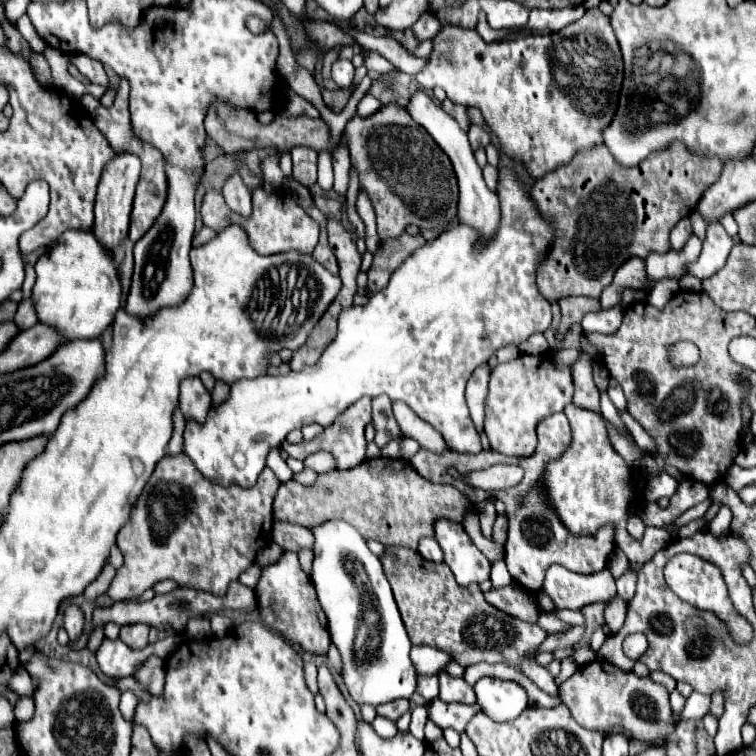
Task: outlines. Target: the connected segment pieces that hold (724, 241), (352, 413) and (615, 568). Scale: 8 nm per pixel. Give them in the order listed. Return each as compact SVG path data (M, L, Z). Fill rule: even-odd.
M718 222L708 224L702 252L696 262L686 266L686 274L692 274L700 280L712 276L714 272L718 272L724 266L732 244L734 244L734 240L728 236L728 232L722 228L722 224L718 224Z
M360 398L356 404L352 404L346 412L342 412L328 428L324 428L322 434L318 434L314 440L310 442L300 442L300 444L290 444L290 442L282 442L280 448L288 452L288 456L304 460L306 456L314 454L314 452L328 452L334 456L336 460L336 470L352 470L358 464L362 464L366 460L366 440L364 440L364 430L370 422L370 398Z
M614 548L614 550L612 550L612 554L610 554L610 558L608 558L608 568L610 568L610 572L612 572L614 578L620 578L620 576L626 572L626 568L628 568L628 558L626 558L626 554L624 554L620 548Z

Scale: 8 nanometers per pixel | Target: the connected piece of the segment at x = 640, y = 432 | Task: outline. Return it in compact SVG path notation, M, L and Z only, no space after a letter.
M619 411L620 416L626 427L629 429L633 435L638 447L645 454L653 454L656 452L656 445L653 439L648 435L648 433L636 422L628 413L628 411Z

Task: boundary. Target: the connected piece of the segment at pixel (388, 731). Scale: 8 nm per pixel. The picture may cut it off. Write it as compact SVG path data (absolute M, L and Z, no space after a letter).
M376 716L376 720L372 722L372 728L378 732L378 736L382 736L382 738L392 738L392 736L396 736L396 724L394 722L390 722L388 718L382 718L382 716Z

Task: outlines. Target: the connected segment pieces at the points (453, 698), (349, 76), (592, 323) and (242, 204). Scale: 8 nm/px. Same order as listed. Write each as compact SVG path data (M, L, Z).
M440 674L440 700L442 702L462 702L474 704L476 694L474 688L464 682L464 678L452 678L448 674Z
M338 60L332 66L332 78L340 88L350 88L354 82L354 66L350 60Z
M614 306L608 310L600 310L600 312L592 312L586 314L582 320L582 328L586 332L600 332L600 334L614 334L624 318L624 310L622 306Z
M232 174L232 176L226 178L226 182L222 186L222 194L226 198L226 204L234 212L238 212L242 216L250 216L250 212L252 212L252 202L250 200L252 198L250 198L250 190L242 182L240 174Z

